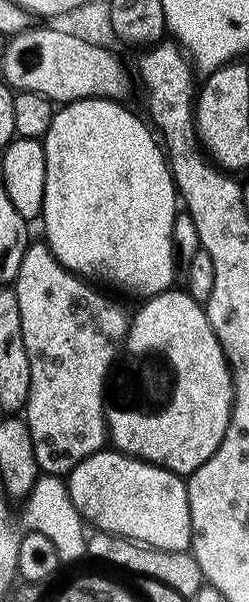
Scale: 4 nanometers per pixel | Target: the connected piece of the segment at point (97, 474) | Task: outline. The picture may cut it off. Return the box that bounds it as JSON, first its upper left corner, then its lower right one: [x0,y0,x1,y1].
[66,449,191,551]

